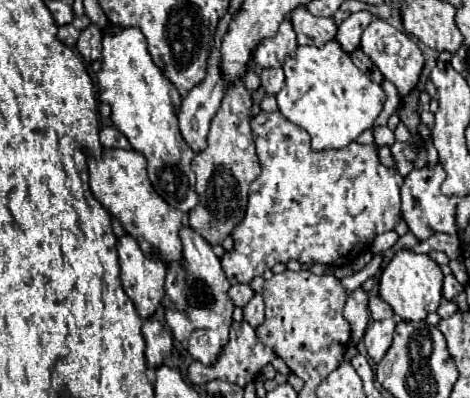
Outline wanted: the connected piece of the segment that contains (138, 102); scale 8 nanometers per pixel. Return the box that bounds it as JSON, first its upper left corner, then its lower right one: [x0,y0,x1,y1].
[98,27,200,213]

